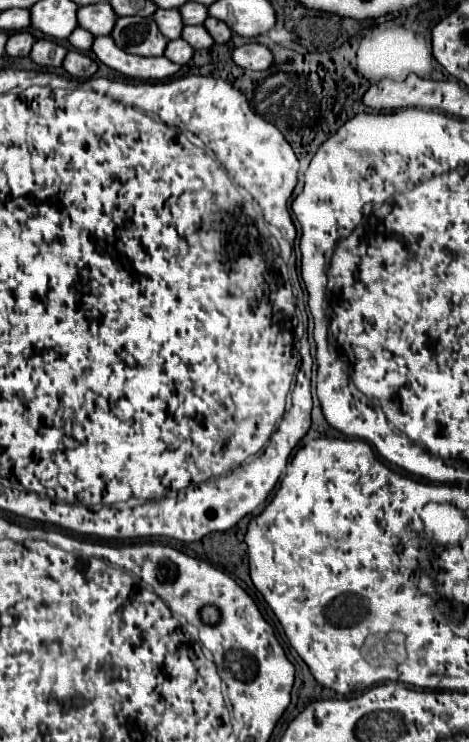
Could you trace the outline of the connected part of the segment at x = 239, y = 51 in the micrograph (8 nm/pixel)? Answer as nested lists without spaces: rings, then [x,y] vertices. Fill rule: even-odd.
[[[247,43],[247,45],[243,45],[243,47],[233,49],[231,59],[233,59],[233,63],[235,63],[237,67],[251,69],[251,71],[269,69],[271,63],[273,63],[271,51],[269,51],[265,45],[261,45],[261,43]]]

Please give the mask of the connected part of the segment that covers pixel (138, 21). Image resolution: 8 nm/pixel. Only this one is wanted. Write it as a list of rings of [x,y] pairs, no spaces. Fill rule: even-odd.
[[[119,17],[109,35],[125,53],[141,57],[159,57],[163,53],[163,37],[151,17]]]

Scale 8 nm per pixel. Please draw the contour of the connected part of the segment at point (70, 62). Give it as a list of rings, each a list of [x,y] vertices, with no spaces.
[[[69,51],[63,59],[63,69],[71,75],[71,77],[77,77],[77,79],[89,79],[95,75],[97,71],[97,63],[89,57],[89,55],[83,55],[79,51]]]

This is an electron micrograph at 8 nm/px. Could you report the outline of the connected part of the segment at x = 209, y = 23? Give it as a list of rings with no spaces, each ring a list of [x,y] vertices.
[[[209,17],[203,27],[207,29],[207,33],[211,33],[215,43],[227,43],[231,39],[231,29],[227,29],[227,25],[223,25],[223,21],[215,21],[213,17]]]

